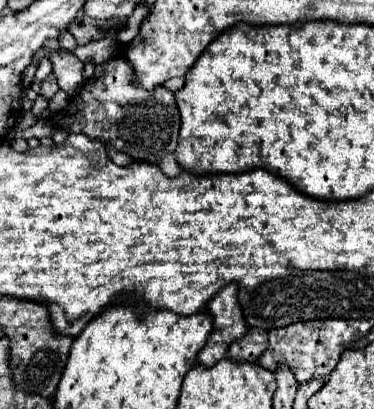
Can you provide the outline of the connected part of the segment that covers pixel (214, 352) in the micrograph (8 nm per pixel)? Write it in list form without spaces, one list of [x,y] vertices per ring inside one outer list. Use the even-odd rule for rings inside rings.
[[[230,283],[218,291],[206,305],[206,311],[212,317],[214,329],[204,345],[204,349],[198,353],[198,363],[204,367],[212,367],[218,359],[224,359],[228,353],[228,347],[242,339],[246,329],[246,323],[242,319],[242,311],[238,305],[238,285]]]

